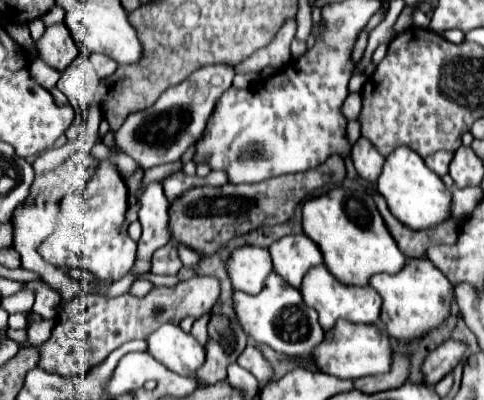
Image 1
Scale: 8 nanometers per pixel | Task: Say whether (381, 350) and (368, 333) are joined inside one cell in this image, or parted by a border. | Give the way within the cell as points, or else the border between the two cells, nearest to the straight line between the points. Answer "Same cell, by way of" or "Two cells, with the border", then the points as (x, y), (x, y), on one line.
Same cell, by way of (363, 341)

